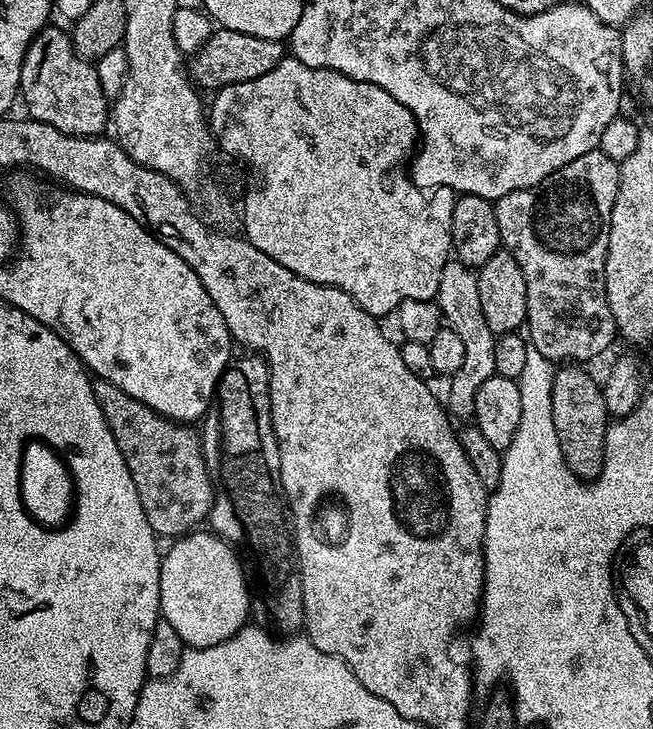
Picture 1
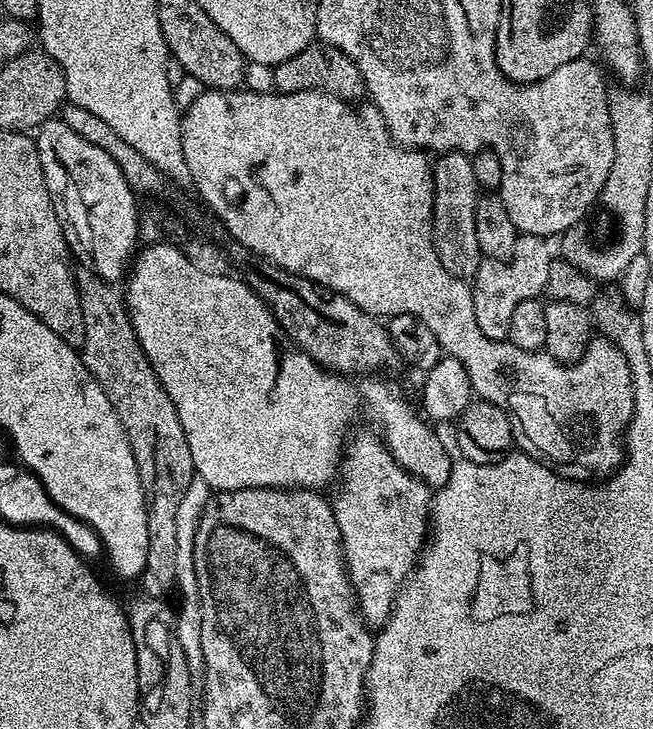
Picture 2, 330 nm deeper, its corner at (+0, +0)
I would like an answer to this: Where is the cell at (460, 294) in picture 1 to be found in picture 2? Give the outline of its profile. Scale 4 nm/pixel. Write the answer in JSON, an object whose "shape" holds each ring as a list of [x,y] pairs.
{"shape":[[[441,152],[432,164],[432,241],[438,262],[454,278],[471,281],[481,262],[478,230],[474,226],[474,210],[478,185],[467,152]]]}

